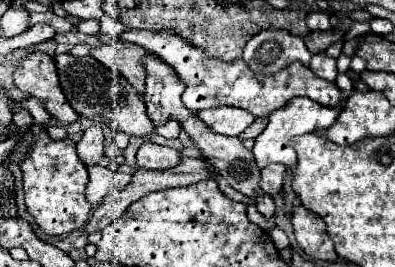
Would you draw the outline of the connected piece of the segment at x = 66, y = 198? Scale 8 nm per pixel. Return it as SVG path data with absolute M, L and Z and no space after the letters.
M31 125L31 131L35 135L33 145L27 159L21 163L27 211L47 235L63 235L81 229L89 221L91 203L85 197L89 183L87 167L77 157L75 143L71 139L53 141L41 125Z

